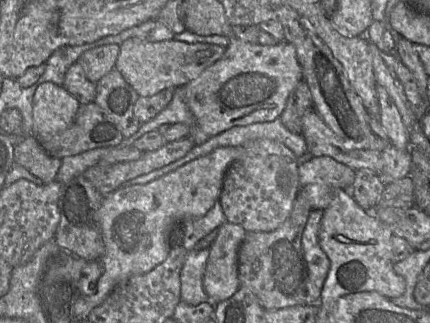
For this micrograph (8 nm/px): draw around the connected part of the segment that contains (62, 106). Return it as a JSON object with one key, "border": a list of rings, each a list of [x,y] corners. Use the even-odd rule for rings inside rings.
{"border":[[[52,82],[41,84],[33,99],[32,135],[57,134],[68,129],[80,103],[64,87]]]}

